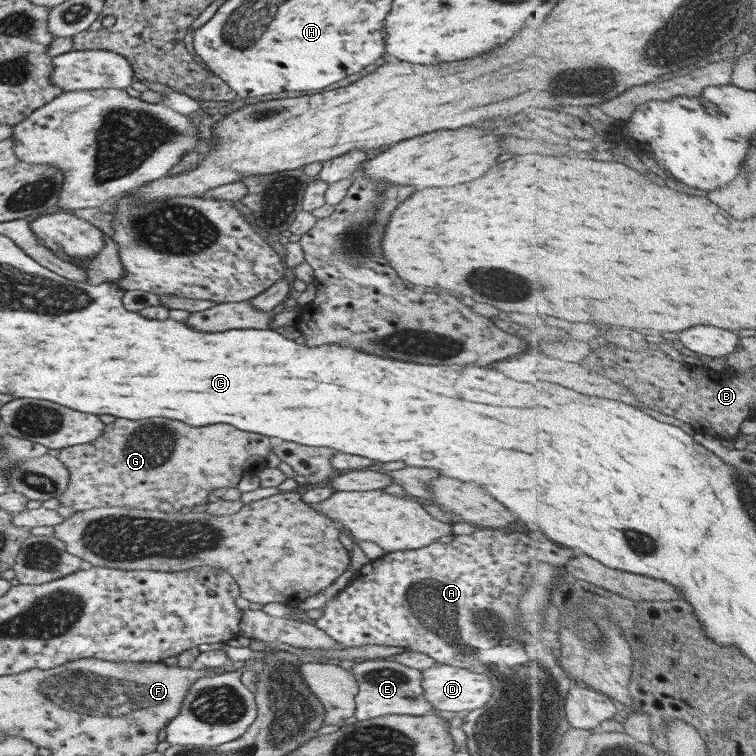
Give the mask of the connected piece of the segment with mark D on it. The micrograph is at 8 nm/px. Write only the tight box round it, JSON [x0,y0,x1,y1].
[420,664,493,713]

